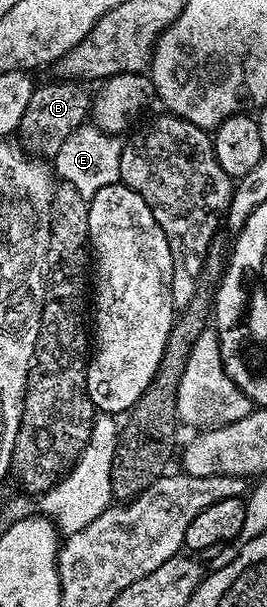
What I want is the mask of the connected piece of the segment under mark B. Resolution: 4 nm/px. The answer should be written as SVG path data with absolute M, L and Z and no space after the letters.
M55 78L52 81L52 84L43 84L40 88L38 85L32 91L29 106L25 106L25 114L17 129L22 147L36 158L54 158L65 140L79 128L84 127L91 110L93 96L91 92L87 93L83 89L86 87L82 83L62 78Z

